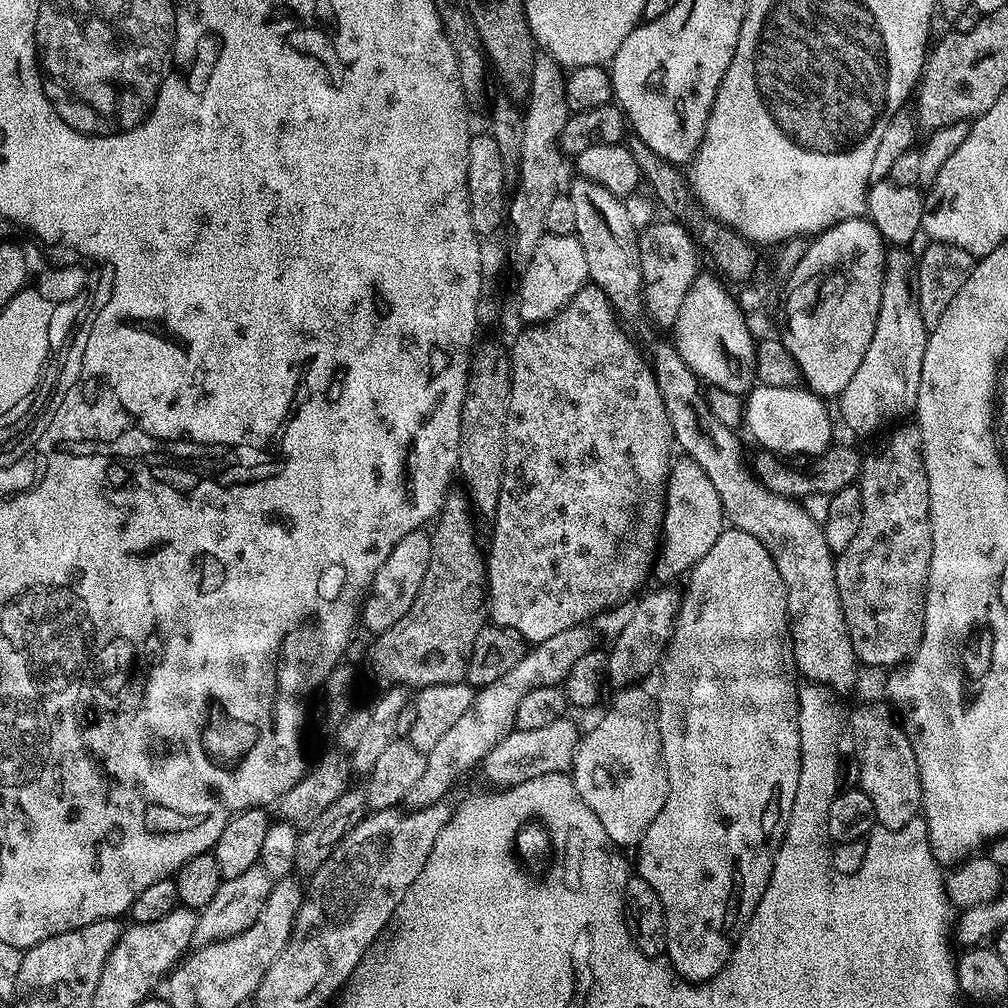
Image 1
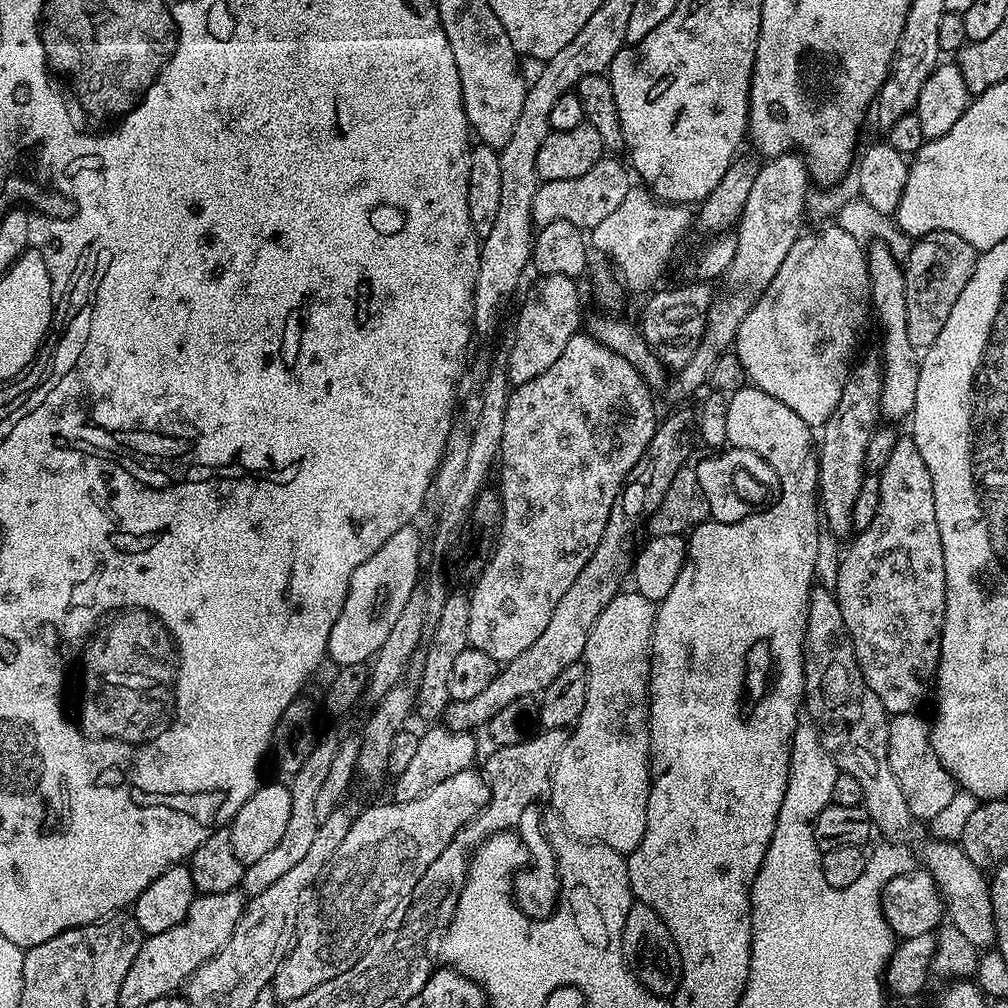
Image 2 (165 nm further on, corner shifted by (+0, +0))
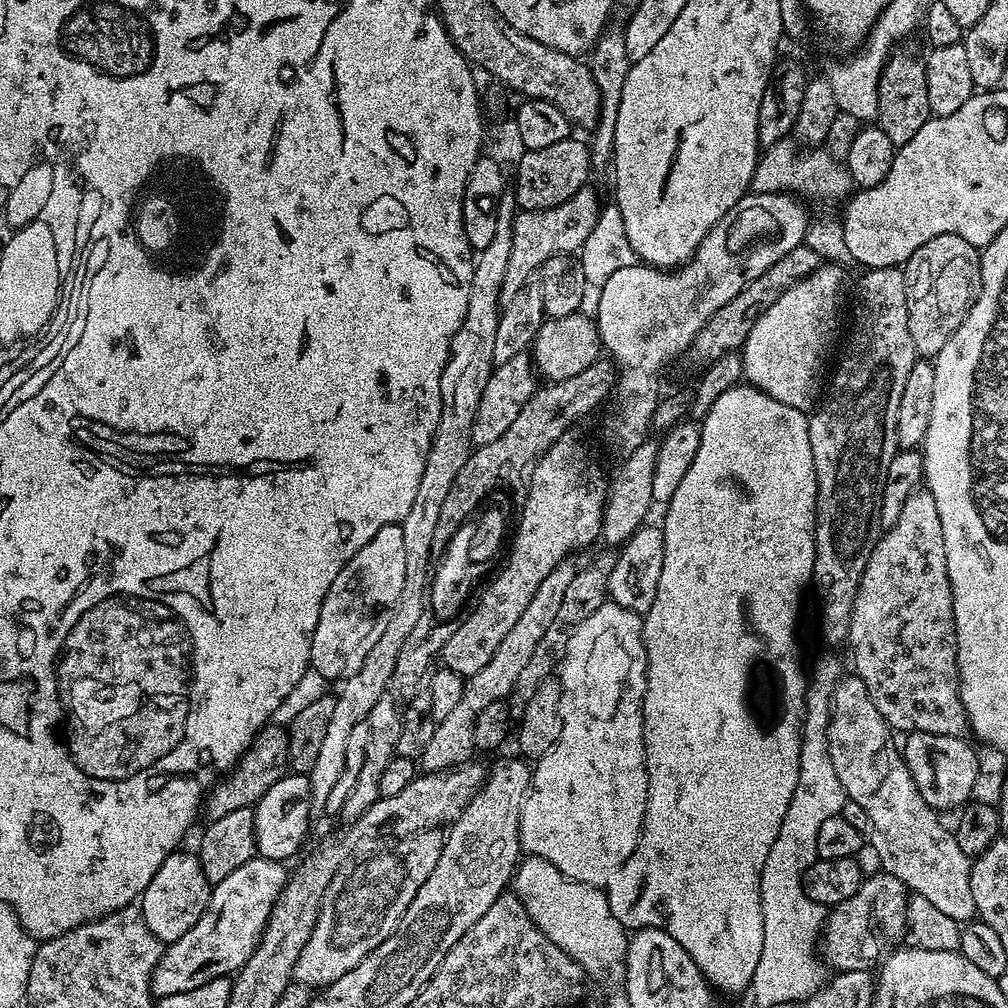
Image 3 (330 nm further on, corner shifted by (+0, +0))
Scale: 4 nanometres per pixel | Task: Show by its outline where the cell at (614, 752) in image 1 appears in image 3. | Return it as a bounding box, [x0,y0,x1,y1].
[520,602,648,886]

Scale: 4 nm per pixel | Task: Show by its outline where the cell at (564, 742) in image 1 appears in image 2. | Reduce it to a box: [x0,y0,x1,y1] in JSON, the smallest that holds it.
[270,768,489,1002]

